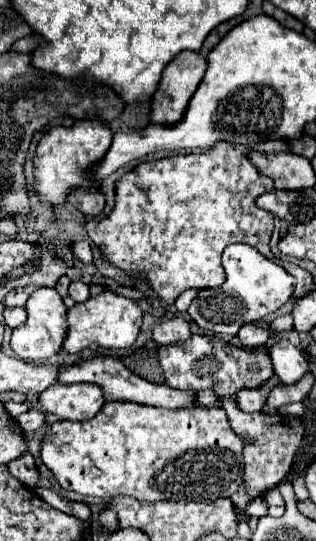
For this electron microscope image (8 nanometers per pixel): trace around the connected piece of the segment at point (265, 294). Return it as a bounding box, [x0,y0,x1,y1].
[188,245,296,335]

